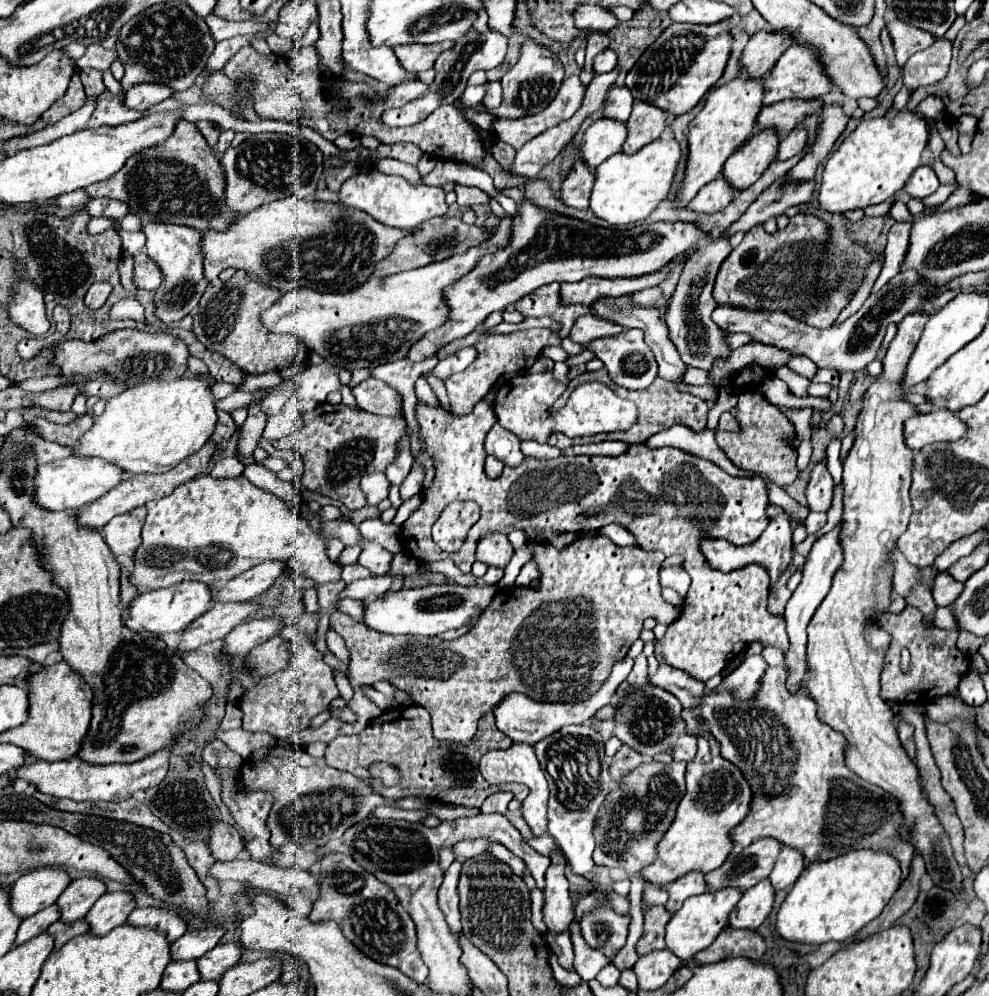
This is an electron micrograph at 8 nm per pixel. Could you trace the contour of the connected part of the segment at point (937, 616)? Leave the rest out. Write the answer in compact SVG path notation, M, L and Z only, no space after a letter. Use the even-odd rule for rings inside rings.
M936 608L932 620L934 620L934 626L938 626L938 628L946 628L946 630L956 628L958 630L958 626L954 624L954 614L950 612L950 608Z

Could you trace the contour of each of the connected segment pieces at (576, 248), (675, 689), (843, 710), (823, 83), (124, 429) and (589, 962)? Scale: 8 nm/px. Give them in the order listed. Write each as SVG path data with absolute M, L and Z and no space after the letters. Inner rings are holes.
M522 202L520 216L512 218L512 240L506 250L482 256L480 262L462 278L444 288L444 298L450 308L450 320L442 326L426 332L414 348L410 348L410 360L426 360L444 348L448 342L464 338L488 314L504 310L508 304L518 302L536 288L552 282L580 282L588 276L602 278L636 278L662 270L676 256L686 252L694 242L706 238L694 224L686 222L656 222L634 226L628 230L620 228L598 228L586 222L550 214L536 208L534 204Z
M662 658L658 660L660 660L658 672L648 678L648 684L664 688L666 692L674 694L684 708L686 704L698 704L698 696L704 692L704 682L698 682L692 676L686 676L686 672L678 672L670 668Z
M914 312L906 316L898 324L898 334L892 340L886 356L884 356L884 372L882 376L870 386L870 390L864 396L862 412L856 420L856 440L854 446L844 460L844 474L842 474L842 486L844 486L844 514L842 514L842 530L840 530L840 546L844 554L844 562L834 574L832 588L828 596L818 606L816 614L812 616L808 624L808 680L804 682L804 688L808 690L810 698L818 704L818 720L834 728L836 732L844 734L846 738L846 766L864 778L866 782L880 786L888 794L892 794L898 800L898 808L902 812L902 838L914 846L914 850L924 858L926 872L930 874L932 882L940 888L952 890L958 894L962 890L962 872L960 864L954 860L954 852L948 840L946 830L942 828L940 820L934 814L934 806L928 802L928 798L922 794L920 786L920 774L918 766L906 750L900 744L894 714L890 706L878 696L878 676L882 672L882 656L886 652L886 644L890 642L890 636L876 628L876 624L870 624L876 612L882 612L880 608L886 608L892 600L892 580L890 580L890 550L896 546L896 538L906 530L908 518L910 518L910 474L912 474L912 460L914 452L906 448L906 442L902 440L902 424L906 416L914 416L916 410L910 402L900 400L900 394L904 394L904 388L900 384L906 364L914 352L916 342L922 336L924 324L928 322L926 312Z
M792 44L774 64L772 72L764 78L764 98L762 104L774 104L780 100L816 100L822 98L826 92L832 90L830 80L824 76L820 62L816 60L816 54L806 48L806 46L798 46Z
M192 376L178 380L152 380L140 386L134 386L106 402L106 410L94 418L92 428L78 440L72 448L72 456L78 458L102 458L124 470L130 476L138 474L160 474L178 466L184 458L198 452L212 436L216 426L216 406L214 396L208 388L210 380Z
M574 918L570 922L570 936L572 936L572 944L574 944L574 970L580 974L582 980L592 980L596 978L596 974L606 966L610 964L612 960L608 956L604 956L602 952L590 948L586 944L586 940L582 938L580 934L580 922L578 918Z

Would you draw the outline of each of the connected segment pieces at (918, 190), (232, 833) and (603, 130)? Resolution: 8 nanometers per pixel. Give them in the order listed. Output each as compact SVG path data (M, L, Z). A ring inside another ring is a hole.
M922 166L922 168L914 170L914 176L910 176L910 180L904 184L902 190L912 198L922 200L922 198L934 194L938 186L940 186L940 182L934 176L934 170L930 170L928 166Z
M216 822L210 826L208 848L216 860L234 860L240 850L244 850L244 844L240 832L234 826L226 822Z
M594 120L580 142L580 160L596 168L602 164L608 156L622 150L622 144L626 140L626 124L614 124L614 120Z

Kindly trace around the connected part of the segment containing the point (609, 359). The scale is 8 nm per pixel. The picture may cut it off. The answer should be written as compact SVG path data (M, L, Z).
M626 330L626 332L618 334L618 336L592 340L590 344L586 344L586 348L592 350L594 356L604 362L604 366L608 368L610 378L612 378L618 386L624 386L624 388L628 388L628 390L644 390L644 388L648 388L648 386L654 382L654 378L656 378L656 372L658 372L656 358L654 358L652 350L646 346L642 332L638 332L638 330Z

